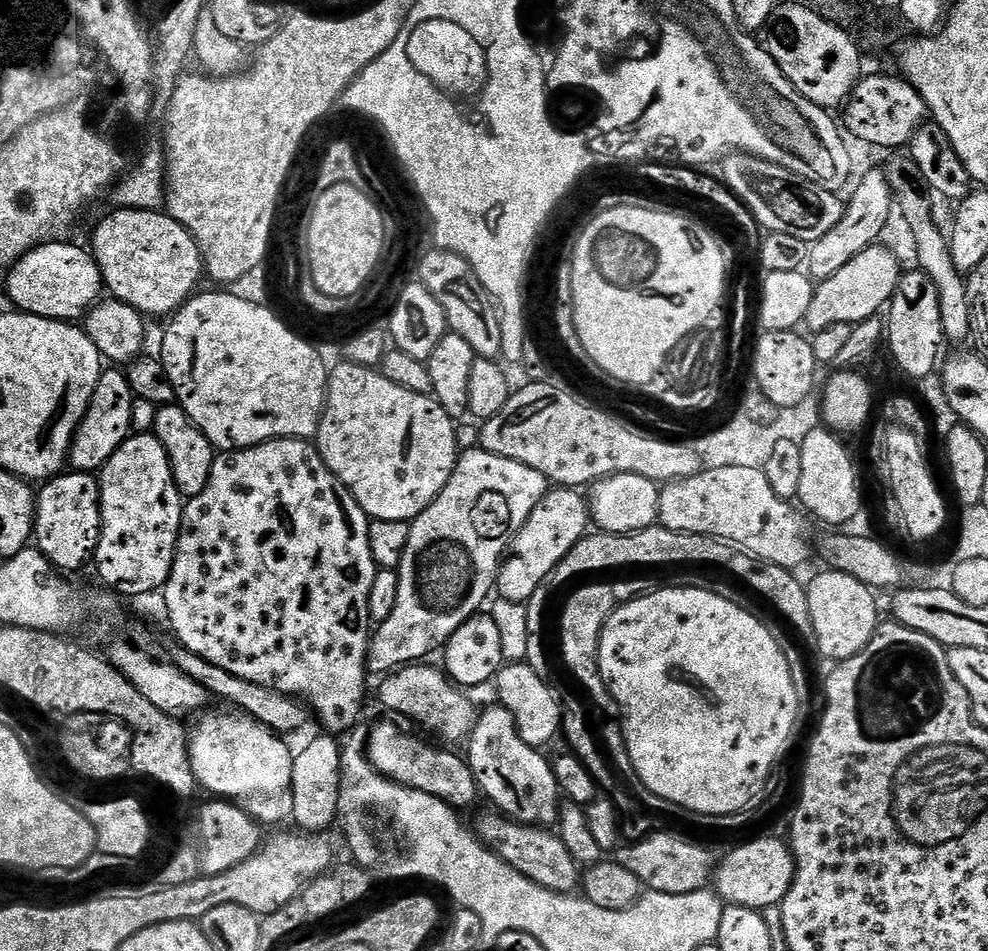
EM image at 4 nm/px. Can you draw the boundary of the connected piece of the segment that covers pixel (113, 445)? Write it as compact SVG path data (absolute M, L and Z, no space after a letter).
M112 370L116 372L101 371L100 381L92 395L88 409L86 410L80 424L76 428L76 433L72 436L72 444L68 450L68 460L71 467L77 472L86 472L89 474L99 473L104 467L105 462L114 454L114 450L118 450L118 446L122 446L122 442L127 440L132 428L132 400L134 401L134 393L132 387L128 384L128 377L123 371Z

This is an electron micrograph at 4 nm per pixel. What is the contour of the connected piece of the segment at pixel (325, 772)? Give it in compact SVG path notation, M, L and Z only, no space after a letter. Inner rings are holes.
M319 734L290 760L290 820L304 834L324 834L338 816L340 804L340 748L333 737Z

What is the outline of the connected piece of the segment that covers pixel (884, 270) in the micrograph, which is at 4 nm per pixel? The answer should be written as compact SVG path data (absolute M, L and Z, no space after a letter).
M883 246L867 248L858 258L850 258L838 274L819 281L812 293L810 306L804 311L803 327L809 328L809 333L815 334L826 330L826 326L835 324L861 324L863 320L871 320L876 312L885 307L902 275L902 265L893 252Z

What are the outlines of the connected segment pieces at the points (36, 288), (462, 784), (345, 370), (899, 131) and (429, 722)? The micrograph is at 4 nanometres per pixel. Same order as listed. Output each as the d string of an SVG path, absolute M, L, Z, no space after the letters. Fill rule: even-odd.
M45 242L29 247L20 259L11 265L12 273L8 276L11 307L47 320L76 322L87 316L92 305L101 299L100 267L87 247L52 243Z
M390 722L376 725L366 740L366 759L377 773L392 783L404 788L416 789L420 793L430 794L454 810L470 807L478 789L465 759L449 749L436 750L426 743L412 738Z
M340 362L328 373L324 412L320 415L320 429L316 431L314 444L325 468L341 485L348 487L349 494L368 518L411 522L432 505L446 482L450 482L458 459L456 429L453 417L431 395L423 396L394 386L394 382L371 368Z
M865 75L857 81L853 95L843 109L843 127L846 132L848 130L849 137L852 135L862 143L876 148L905 147L923 125L921 122L927 117L927 108L912 84L902 78L886 75Z
M417 662L411 666L398 668L394 672L387 673L387 675L381 679L384 680L380 684L381 702L384 703L390 711L397 712L398 715L405 716L408 720L413 720L420 728L425 728L430 735L437 736L440 740L445 740L445 745L456 746L452 744L458 743L459 740L461 740L461 742L467 741L469 733L477 722L478 711L476 712L475 706L464 697L467 695L465 695L457 685L453 684L439 667L436 667L437 669L423 668L424 666L423 663Z

